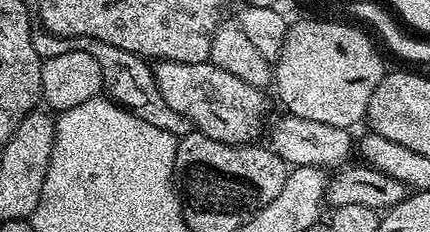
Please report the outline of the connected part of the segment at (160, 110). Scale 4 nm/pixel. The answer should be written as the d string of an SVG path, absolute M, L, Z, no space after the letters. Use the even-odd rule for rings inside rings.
M91 41L88 45L92 59L100 63L103 88L114 89L114 104L138 114L144 123L152 123L152 127L160 127L160 131L168 131L176 138L183 138L191 132L192 126L188 118L172 111L168 103L164 103L164 95L160 95L160 87L154 78L151 62L145 57L137 57L134 53L120 51L120 47L112 47L108 43Z

